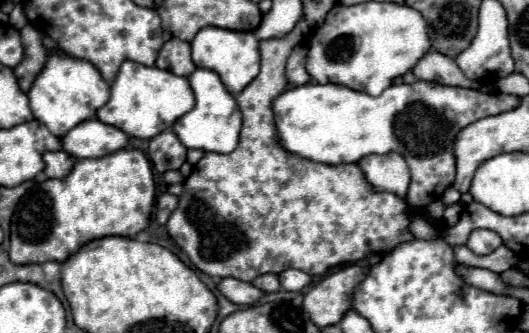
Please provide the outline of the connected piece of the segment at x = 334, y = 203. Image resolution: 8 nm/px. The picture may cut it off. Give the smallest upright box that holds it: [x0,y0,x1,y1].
[166,18,414,282]

